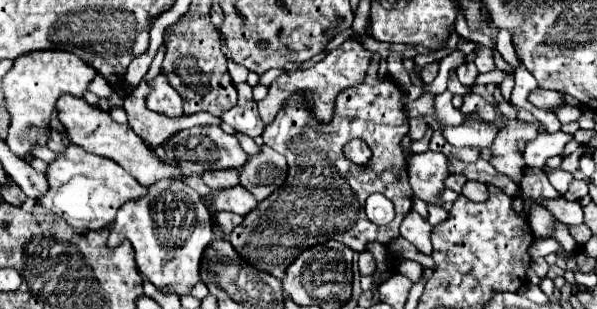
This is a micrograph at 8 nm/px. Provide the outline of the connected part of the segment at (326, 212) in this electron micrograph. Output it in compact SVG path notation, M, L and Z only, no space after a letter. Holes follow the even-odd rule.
M373 53L369 61L369 69L365 73L365 79L357 83L355 87L343 89L335 99L335 111L329 123L319 121L313 115L313 109L309 107L309 95L307 93L295 93L287 99L287 103L281 107L273 123L269 123L263 131L265 145L273 147L277 153L281 153L287 159L289 171L285 183L267 199L263 199L253 211L249 211L241 223L241 227L235 227L229 241L231 245L247 259L253 267L259 267L259 271L271 273L277 279L283 279L283 271L291 265L291 259L299 255L299 251L325 243L329 239L341 241L347 247L355 251L363 251L367 243L383 243L387 245L399 235L399 225L405 219L405 215L411 211L413 205L413 191L407 181L407 161L403 157L403 151L399 147L399 141L409 133L409 117L407 109L403 105L403 91L391 77L379 77L379 53ZM351 139L361 139L371 149L371 159L367 165L355 165L349 161L343 153L343 147ZM371 193L383 193L393 205L395 205L395 217L389 225L373 225L365 215L365 199Z

